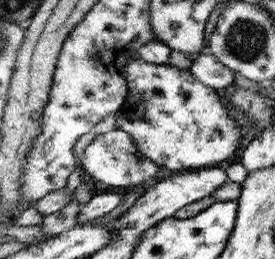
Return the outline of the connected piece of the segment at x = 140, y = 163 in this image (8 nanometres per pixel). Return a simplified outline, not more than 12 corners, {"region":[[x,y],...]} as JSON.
{"region":[[114,129],[83,156],[108,187],[149,186],[166,172]]}

